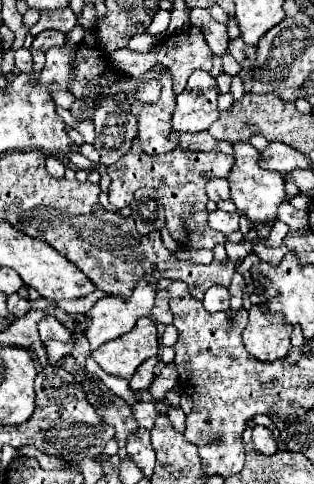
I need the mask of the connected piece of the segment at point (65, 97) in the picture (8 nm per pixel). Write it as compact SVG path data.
M57 90L57 94L53 94L53 100L57 102L57 106L61 106L65 110L71 110L71 106L77 102L75 94L71 94L69 90Z

